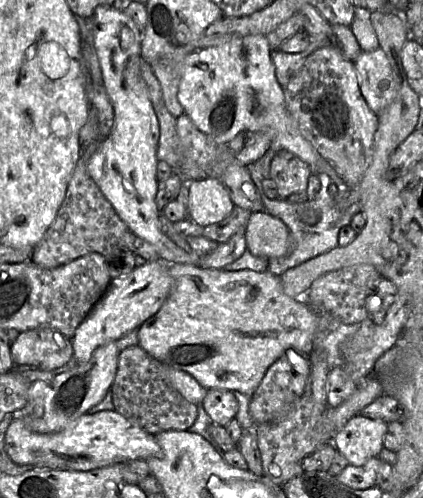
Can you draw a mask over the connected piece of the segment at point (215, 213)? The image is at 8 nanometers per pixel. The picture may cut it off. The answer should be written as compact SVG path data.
M215 178L190 182L188 218L205 227L227 218L236 205Z

